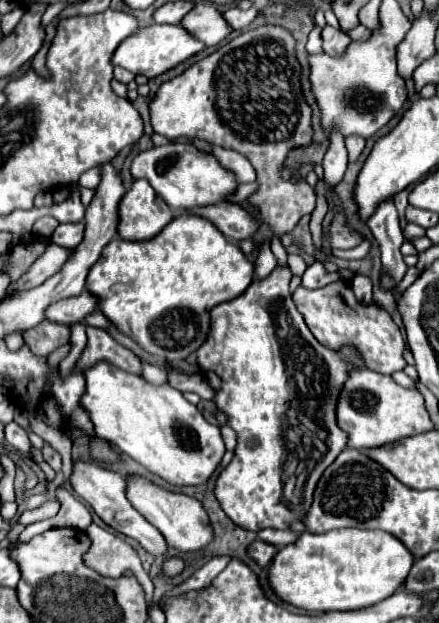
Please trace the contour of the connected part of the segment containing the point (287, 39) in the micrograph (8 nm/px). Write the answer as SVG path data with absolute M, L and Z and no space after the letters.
M260 26L260 28L256 28L256 30L244 32L244 34L236 36L234 40L222 44L216 52L212 52L210 56L206 56L204 60L192 64L192 66L190 66L186 72L182 72L180 76L176 76L176 78L164 82L164 84L156 90L156 94L150 98L150 104L148 104L148 110L150 110L150 124L152 124L152 128L154 128L156 134L162 134L162 136L166 136L166 138L170 138L170 140L174 140L174 138L200 138L200 140L206 140L206 142L212 142L212 144L218 144L218 146L236 150L236 152L244 154L244 156L252 162L252 166L256 168L256 174L258 174L258 184L260 184L260 188L258 188L258 192L256 192L254 196L250 196L250 202L260 208L264 222L268 222L270 228L272 228L278 236L284 236L286 232L290 232L290 230L298 224L298 220L300 220L304 214L312 214L314 204L316 204L314 190L312 190L304 180L296 180L296 178L294 178L294 182L292 182L292 180L284 182L284 180L278 176L278 174L280 174L280 168L284 166L286 154L288 154L292 148L296 148L296 146L308 146L310 140L312 140L310 106L304 102L304 96L302 96L302 88L300 88L300 64L298 64L298 60L296 60L294 44L296 44L296 42L294 42L294 38L290 36L290 32L284 30L284 28L280 28L280 26Z

